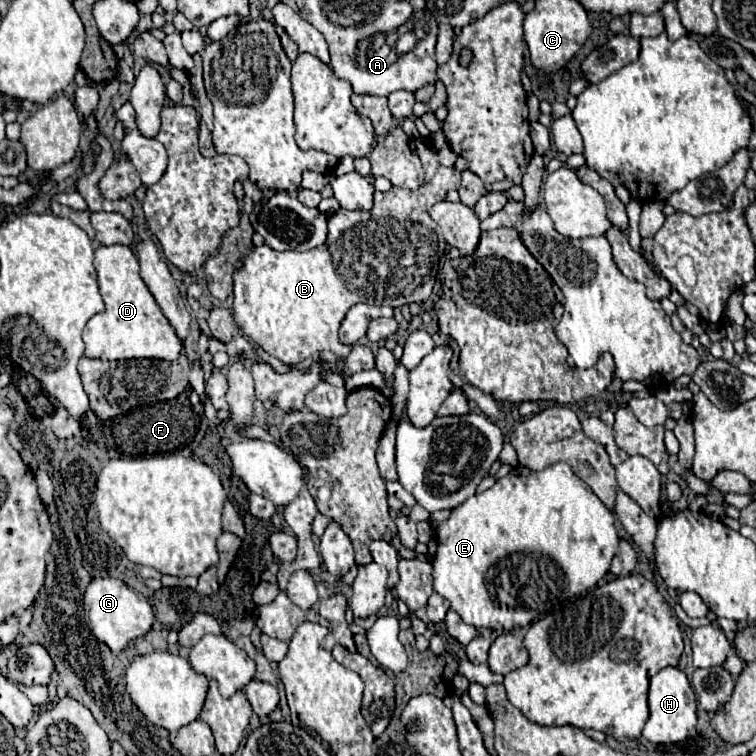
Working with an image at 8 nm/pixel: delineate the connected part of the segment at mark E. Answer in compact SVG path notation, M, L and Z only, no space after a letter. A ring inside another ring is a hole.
M565 462L533 472L525 466L513 468L483 494L471 496L457 506L449 520L437 526L437 552L433 558L433 590L449 600L463 622L489 628L495 634L525 628L545 616L557 602L579 596L593 588L619 552L619 534L613 512L575 476Z

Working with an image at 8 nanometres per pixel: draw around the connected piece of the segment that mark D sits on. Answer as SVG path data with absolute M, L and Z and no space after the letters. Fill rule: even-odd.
M99 246L95 250L95 270L99 292L105 300L105 312L95 314L85 330L85 356L99 360L129 360L129 358L161 358L175 360L183 344L175 336L171 324L163 316L149 288L139 276L139 262L129 246Z

